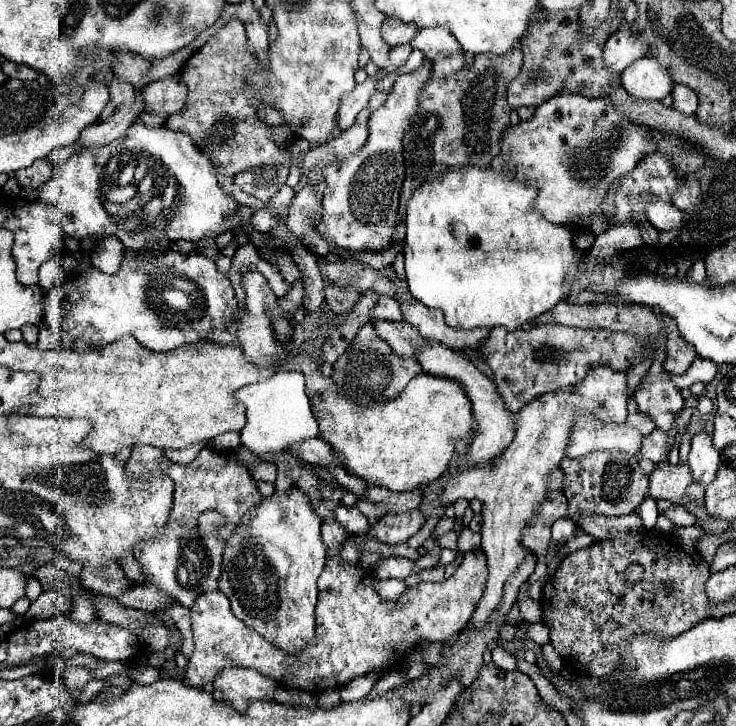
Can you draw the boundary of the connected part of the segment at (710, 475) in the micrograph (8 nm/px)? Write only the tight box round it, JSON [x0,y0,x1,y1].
[688,433,720,487]

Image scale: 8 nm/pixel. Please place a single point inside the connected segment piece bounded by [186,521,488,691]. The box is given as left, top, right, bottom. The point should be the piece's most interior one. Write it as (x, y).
(357, 632)

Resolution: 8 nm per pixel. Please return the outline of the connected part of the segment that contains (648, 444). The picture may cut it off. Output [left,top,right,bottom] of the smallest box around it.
[642,431,670,463]

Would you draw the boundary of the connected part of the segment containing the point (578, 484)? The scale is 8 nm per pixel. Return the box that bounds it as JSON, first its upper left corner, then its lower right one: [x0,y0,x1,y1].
[560,451,648,517]

